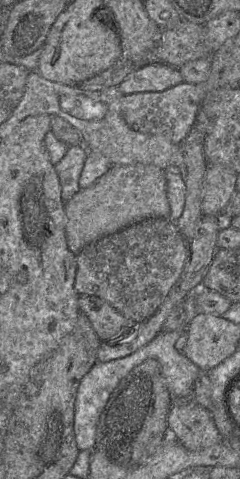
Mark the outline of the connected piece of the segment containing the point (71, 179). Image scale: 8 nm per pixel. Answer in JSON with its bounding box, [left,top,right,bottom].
[55,143,87,205]

